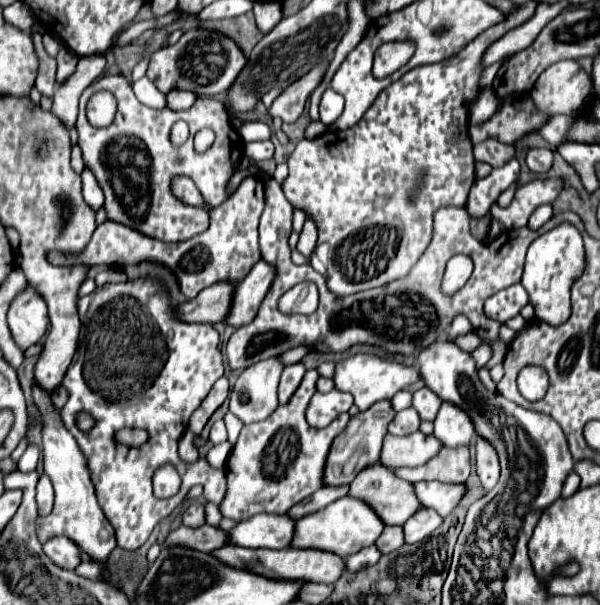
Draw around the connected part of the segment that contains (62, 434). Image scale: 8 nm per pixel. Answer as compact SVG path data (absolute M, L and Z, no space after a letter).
M33 380L31 394L33 394L33 400L35 400L35 408L39 412L41 424L43 424L43 432L41 432L41 436L43 436L43 470L51 478L51 482L55 486L53 512L47 516L38 516L37 536L41 542L45 542L51 536L67 536L73 542L77 542L77 546L83 552L91 554L97 562L107 562L107 556L117 546L115 530L107 522L107 518L103 518L103 512L101 512L101 508L97 504L85 456L79 450L79 446L77 446L75 438L71 436L71 432L63 427L65 424L61 422L59 410L51 402L51 396L47 396L49 392L43 390Z

